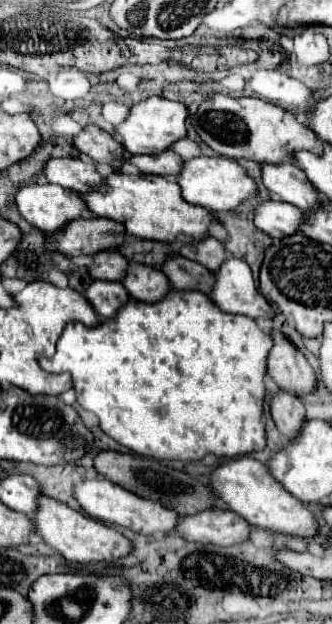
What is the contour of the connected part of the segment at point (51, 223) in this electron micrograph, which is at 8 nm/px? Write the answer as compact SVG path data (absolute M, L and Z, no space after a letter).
M56 184L22 186L16 194L16 204L32 226L48 234L56 234L68 222L88 216L84 200L76 192Z

